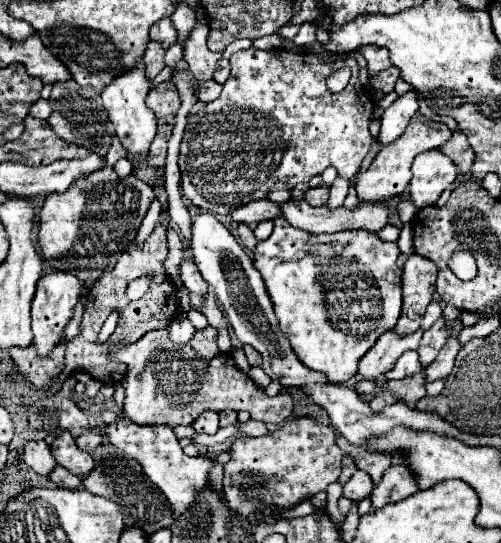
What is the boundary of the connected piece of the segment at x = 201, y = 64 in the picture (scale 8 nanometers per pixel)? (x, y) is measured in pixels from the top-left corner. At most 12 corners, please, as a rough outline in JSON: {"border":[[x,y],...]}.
{"border":[[196,21],[184,59],[198,81],[212,79],[222,53],[206,45],[208,23]]}

